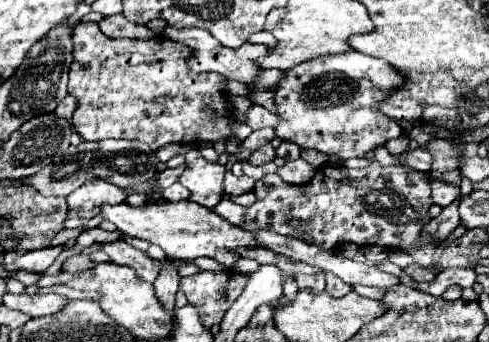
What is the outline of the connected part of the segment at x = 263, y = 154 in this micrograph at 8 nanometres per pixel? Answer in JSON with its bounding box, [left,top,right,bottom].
[246,142,274,166]

